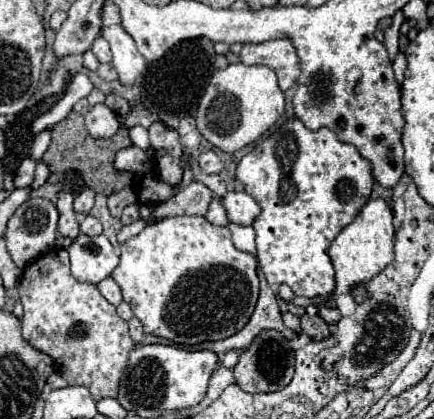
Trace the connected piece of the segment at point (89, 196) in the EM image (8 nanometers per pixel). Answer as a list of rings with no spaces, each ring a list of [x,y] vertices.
[[[84,188],[80,194],[78,194],[78,198],[74,200],[74,210],[76,212],[82,212],[82,214],[90,214],[90,210],[92,210],[92,206],[94,206],[94,190],[90,190],[90,188]]]

